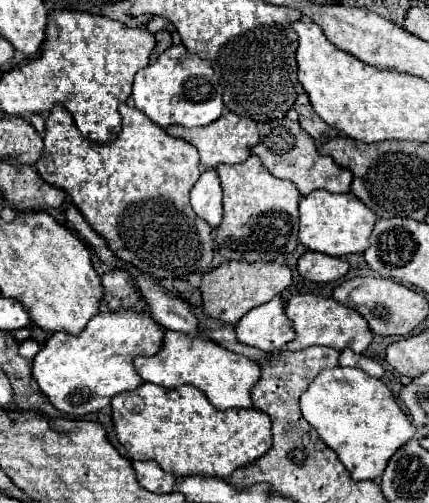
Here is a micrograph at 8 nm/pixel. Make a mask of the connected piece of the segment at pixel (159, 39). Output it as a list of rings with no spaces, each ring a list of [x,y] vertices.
[[[158,31],[158,33],[154,33],[154,37],[156,37],[156,47],[154,47],[152,55],[150,55],[152,59],[156,59],[162,51],[166,51],[172,45],[172,37],[170,37],[168,31]]]

